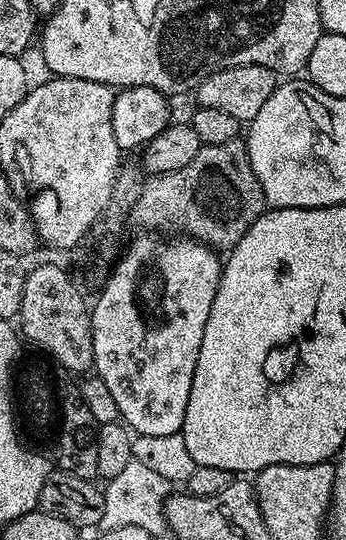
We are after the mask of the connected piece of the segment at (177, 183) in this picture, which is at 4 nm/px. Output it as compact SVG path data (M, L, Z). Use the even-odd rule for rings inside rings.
M237 139L230 143L201 145L198 155L194 155L194 159L186 163L186 167L149 176L140 186L140 194L132 207L130 221L141 225L144 228L141 230L144 231L159 231L164 235L187 235L191 240L209 245L211 249L231 251L238 239L242 239L242 235L250 231L254 219L258 219L265 209L264 192L250 167L248 146L243 140Z

